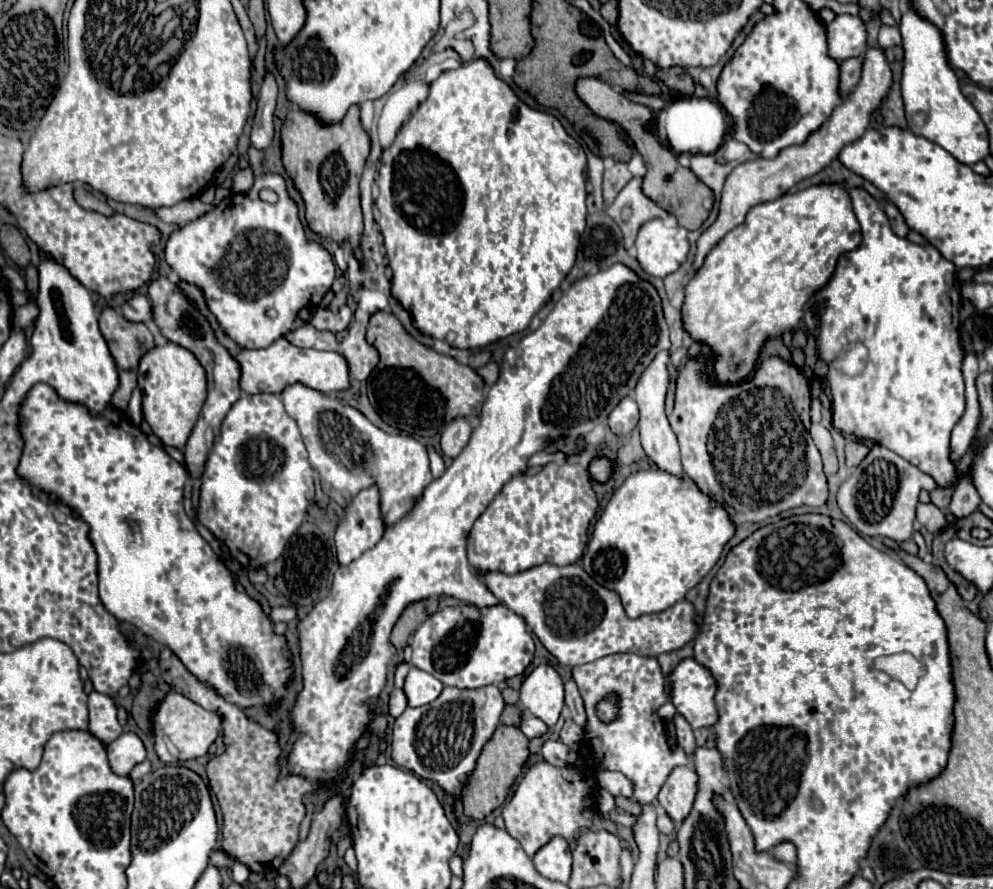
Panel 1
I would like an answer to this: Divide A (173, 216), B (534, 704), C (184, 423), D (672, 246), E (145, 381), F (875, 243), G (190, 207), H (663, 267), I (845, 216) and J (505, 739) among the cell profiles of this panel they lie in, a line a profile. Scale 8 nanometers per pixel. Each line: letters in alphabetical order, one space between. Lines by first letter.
A G
B
C E
D H
F
I
J

